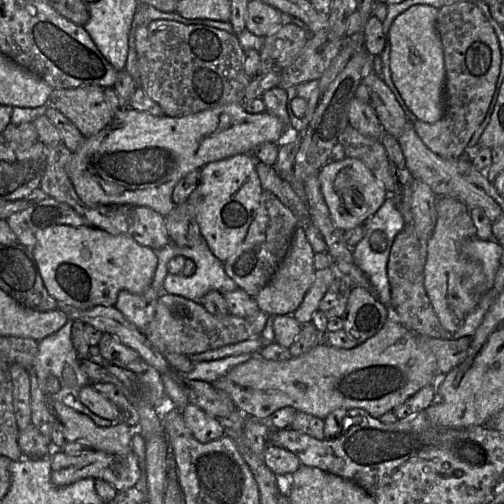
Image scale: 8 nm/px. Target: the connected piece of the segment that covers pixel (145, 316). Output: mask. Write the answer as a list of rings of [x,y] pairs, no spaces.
[[[152,286],[141,295],[122,290],[118,293],[114,307],[143,333],[154,317],[158,298]]]

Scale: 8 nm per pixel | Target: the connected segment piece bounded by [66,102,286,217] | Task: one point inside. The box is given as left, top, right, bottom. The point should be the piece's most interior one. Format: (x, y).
(138, 158)

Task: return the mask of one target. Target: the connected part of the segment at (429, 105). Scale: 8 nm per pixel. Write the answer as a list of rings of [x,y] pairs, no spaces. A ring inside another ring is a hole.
[[[414,5],[399,14],[389,30],[392,81],[407,107],[428,124],[439,121],[444,113],[446,72],[442,42],[436,29],[438,11],[430,5]]]

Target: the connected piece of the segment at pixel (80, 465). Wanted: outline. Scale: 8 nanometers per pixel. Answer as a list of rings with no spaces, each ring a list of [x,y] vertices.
[[[54,449],[50,457],[52,461],[51,482],[58,487],[68,486],[81,479],[92,477],[112,484],[117,491],[123,491],[137,486],[142,475],[142,470],[134,452],[127,455],[115,455],[92,450],[80,455],[68,455],[62,449]]]

